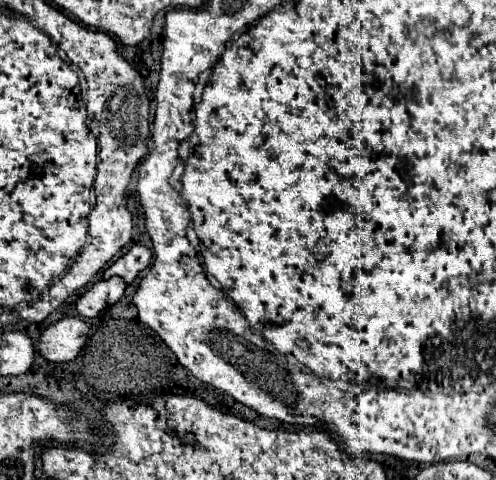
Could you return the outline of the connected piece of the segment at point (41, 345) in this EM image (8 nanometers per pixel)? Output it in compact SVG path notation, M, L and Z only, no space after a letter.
M64 318L52 326L48 326L40 340L38 340L38 352L48 362L70 362L78 356L82 350L86 338L88 338L90 326L80 318Z

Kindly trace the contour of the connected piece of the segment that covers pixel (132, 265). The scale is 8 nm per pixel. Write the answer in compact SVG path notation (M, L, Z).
M132 246L124 256L120 256L114 264L110 264L106 270L104 270L104 278L112 278L112 276L120 276L126 284L132 284L134 278L144 270L148 268L150 264L150 258L152 258L152 252L146 248L146 246Z

